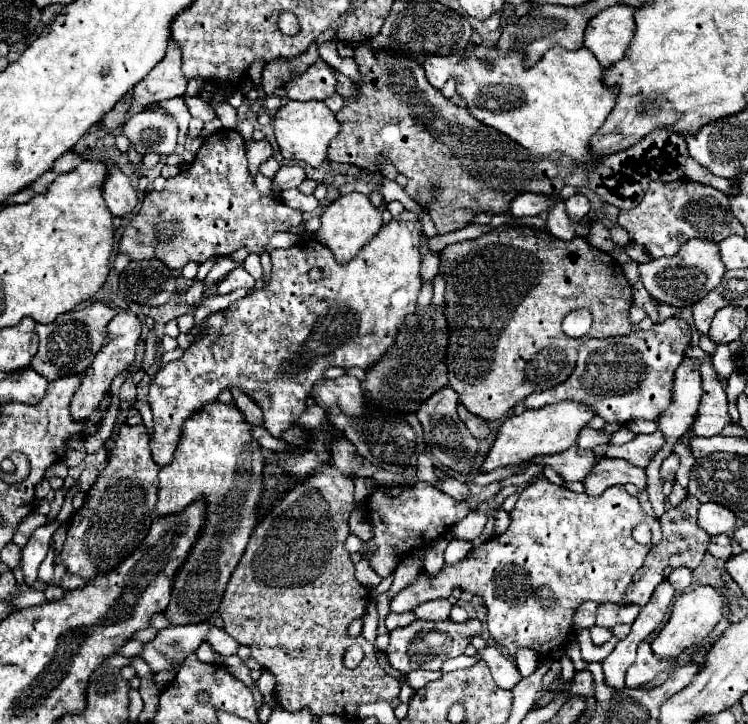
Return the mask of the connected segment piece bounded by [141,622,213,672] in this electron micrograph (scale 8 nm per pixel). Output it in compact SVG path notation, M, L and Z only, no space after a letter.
M197 624L197 626L171 626L159 630L155 640L143 644L141 658L149 664L153 672L171 670L179 666L189 654L195 654L197 648L205 642L205 636L213 624Z

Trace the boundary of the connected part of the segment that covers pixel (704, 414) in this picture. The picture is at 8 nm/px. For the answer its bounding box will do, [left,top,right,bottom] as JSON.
[693,352,731,436]

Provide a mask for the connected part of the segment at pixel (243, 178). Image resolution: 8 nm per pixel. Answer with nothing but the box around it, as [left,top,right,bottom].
[119,128,303,270]

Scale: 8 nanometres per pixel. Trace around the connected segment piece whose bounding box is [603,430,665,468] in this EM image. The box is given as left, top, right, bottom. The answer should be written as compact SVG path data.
M661 430L653 432L653 434L637 434L631 442L623 444L623 446L607 446L605 454L607 458L623 458L633 462L635 466L645 468L649 464L649 460L653 458L653 454L663 446L663 434Z

